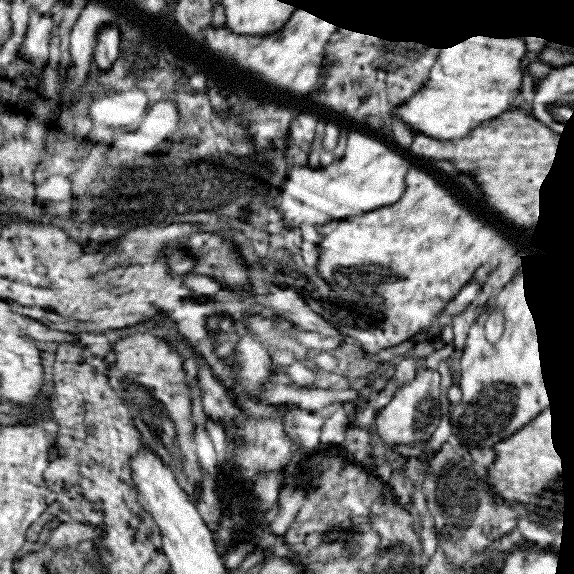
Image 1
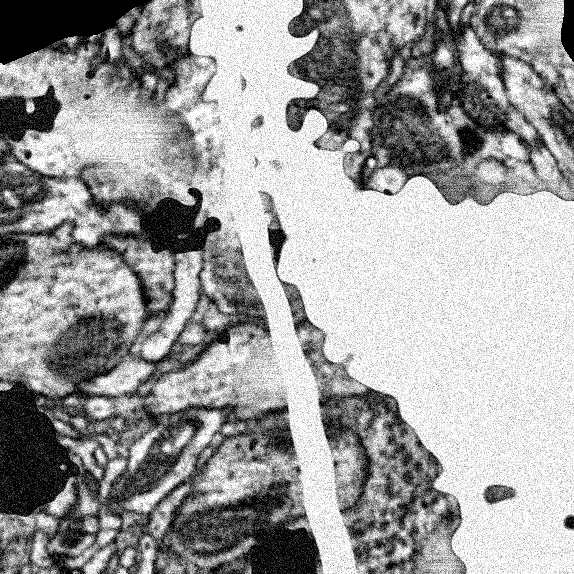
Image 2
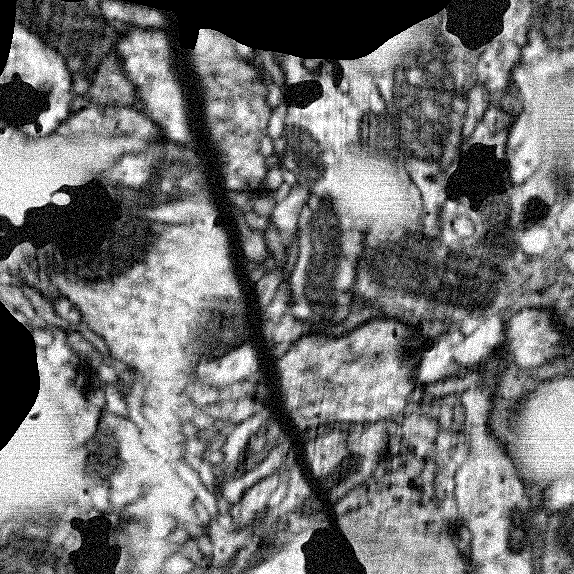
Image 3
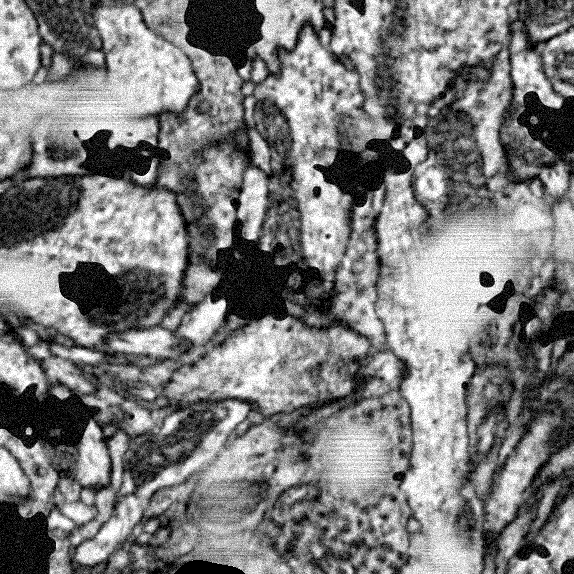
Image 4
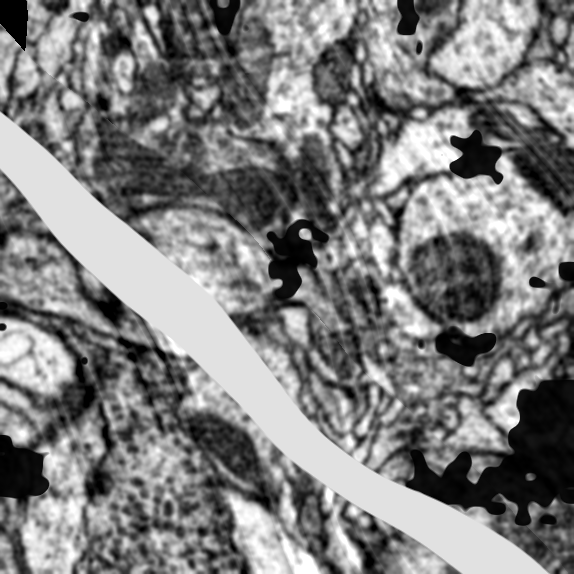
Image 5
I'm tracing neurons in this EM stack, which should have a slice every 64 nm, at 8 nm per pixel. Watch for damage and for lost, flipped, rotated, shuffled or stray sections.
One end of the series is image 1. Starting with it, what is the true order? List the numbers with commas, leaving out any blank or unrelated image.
1, 5, 3, 2, 4

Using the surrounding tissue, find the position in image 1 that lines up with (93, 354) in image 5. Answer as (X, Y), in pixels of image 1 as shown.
(45, 348)

